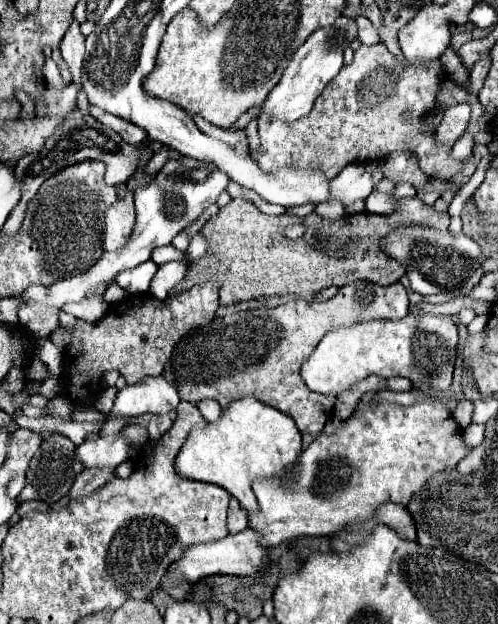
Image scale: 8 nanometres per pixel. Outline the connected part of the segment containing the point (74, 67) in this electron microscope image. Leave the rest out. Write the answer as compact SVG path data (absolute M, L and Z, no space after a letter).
M72 18L72 24L60 44L62 58L68 62L68 68L72 72L72 82L80 88L80 68L84 62L84 36L80 32L80 24Z

